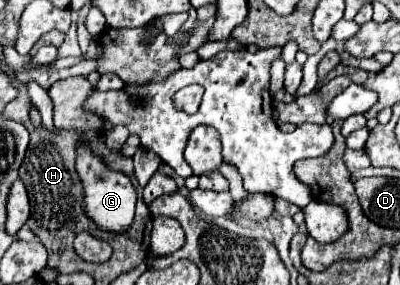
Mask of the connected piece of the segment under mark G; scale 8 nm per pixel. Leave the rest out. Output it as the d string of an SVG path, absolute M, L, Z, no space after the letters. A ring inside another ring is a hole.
M78 142L76 154L76 172L84 186L84 214L104 232L124 234L130 230L136 212L136 190L130 178L118 170L112 170L100 156L92 154L90 146L84 142Z

